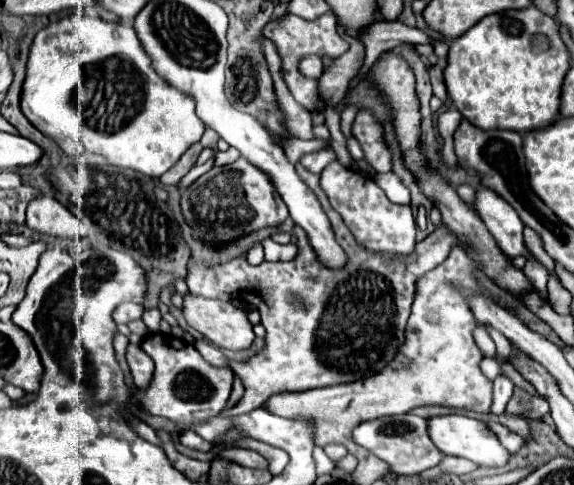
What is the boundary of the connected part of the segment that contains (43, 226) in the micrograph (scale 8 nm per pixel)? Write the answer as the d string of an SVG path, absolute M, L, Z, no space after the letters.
M39 196L27 206L27 226L53 238L81 238L81 222L55 198Z

